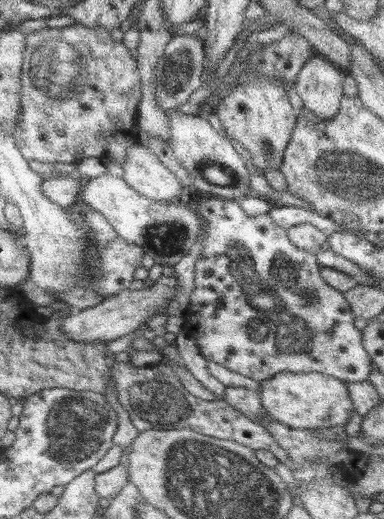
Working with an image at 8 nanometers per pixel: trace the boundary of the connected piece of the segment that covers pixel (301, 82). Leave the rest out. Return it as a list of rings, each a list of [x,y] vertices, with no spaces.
[[[321,55],[308,59],[294,83],[303,105],[317,117],[328,120],[340,108],[343,97],[343,75]]]

